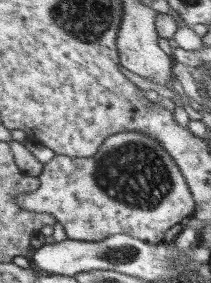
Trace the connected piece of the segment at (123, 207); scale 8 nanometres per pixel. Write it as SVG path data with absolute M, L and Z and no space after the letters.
M138 131L117 132L108 136L98 152L88 158L54 155L37 177L39 187L16 195L16 204L27 211L53 214L64 227L67 238L75 241L98 242L121 234L152 244L169 243L188 226L195 212L189 184L186 184L176 161L159 140Z

